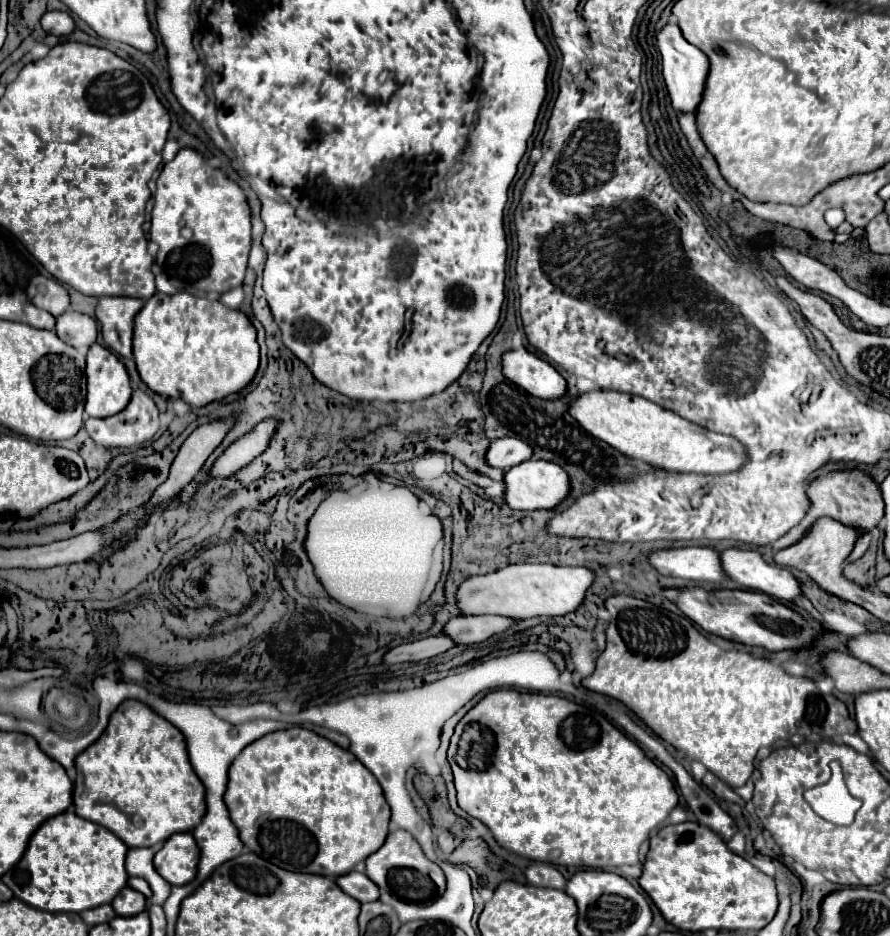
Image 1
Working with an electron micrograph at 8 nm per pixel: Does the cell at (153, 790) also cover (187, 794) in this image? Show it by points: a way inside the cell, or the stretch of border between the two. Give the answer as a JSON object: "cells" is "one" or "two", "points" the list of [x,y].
{"cells":"one","points":[[179,787]]}

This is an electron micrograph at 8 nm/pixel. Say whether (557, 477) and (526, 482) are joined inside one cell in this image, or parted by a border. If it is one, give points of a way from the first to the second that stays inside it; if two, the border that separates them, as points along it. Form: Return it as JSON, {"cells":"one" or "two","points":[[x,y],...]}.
{"cells":"one","points":[[541,481]]}

